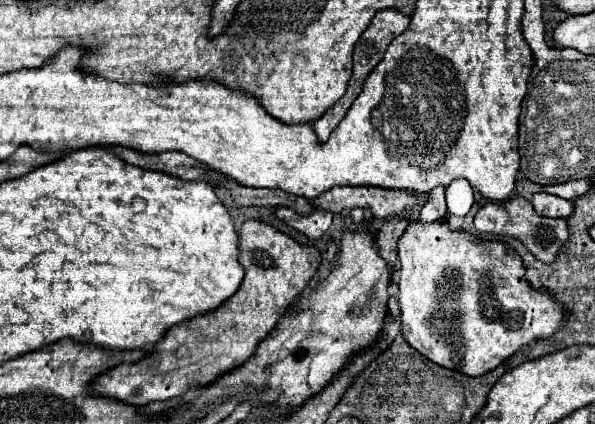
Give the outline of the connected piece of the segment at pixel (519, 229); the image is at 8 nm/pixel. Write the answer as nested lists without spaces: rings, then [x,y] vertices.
[[[511,197],[505,203],[485,203],[477,211],[477,231],[479,233],[495,233],[495,235],[511,235],[519,239],[541,263],[555,263],[561,247],[569,237],[569,225],[565,219],[541,217],[533,211],[533,205],[523,197]]]

